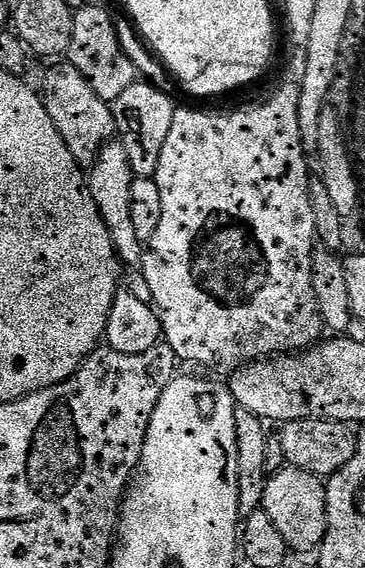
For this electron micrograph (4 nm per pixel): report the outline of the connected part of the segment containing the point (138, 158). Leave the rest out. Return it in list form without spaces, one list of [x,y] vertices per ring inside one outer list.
[[[134,83],[119,95],[119,99],[112,102],[111,117],[115,122],[119,141],[125,145],[126,153],[138,177],[153,177],[157,172],[159,155],[163,151],[163,143],[167,143],[167,135],[171,131],[171,123],[175,119],[178,106],[161,89],[153,85]]]

